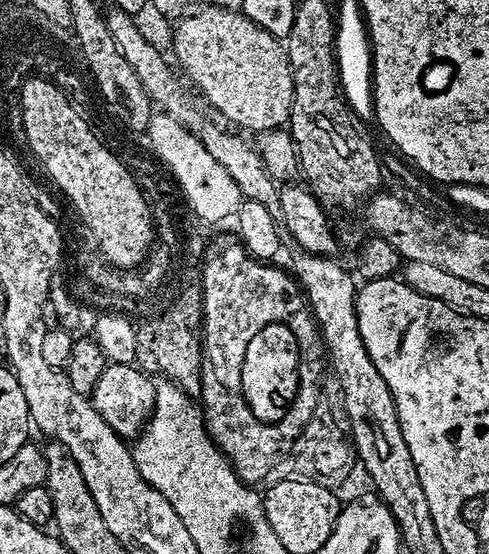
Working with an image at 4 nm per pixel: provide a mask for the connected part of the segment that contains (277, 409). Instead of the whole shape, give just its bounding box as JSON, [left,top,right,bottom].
[239,323,302,422]

